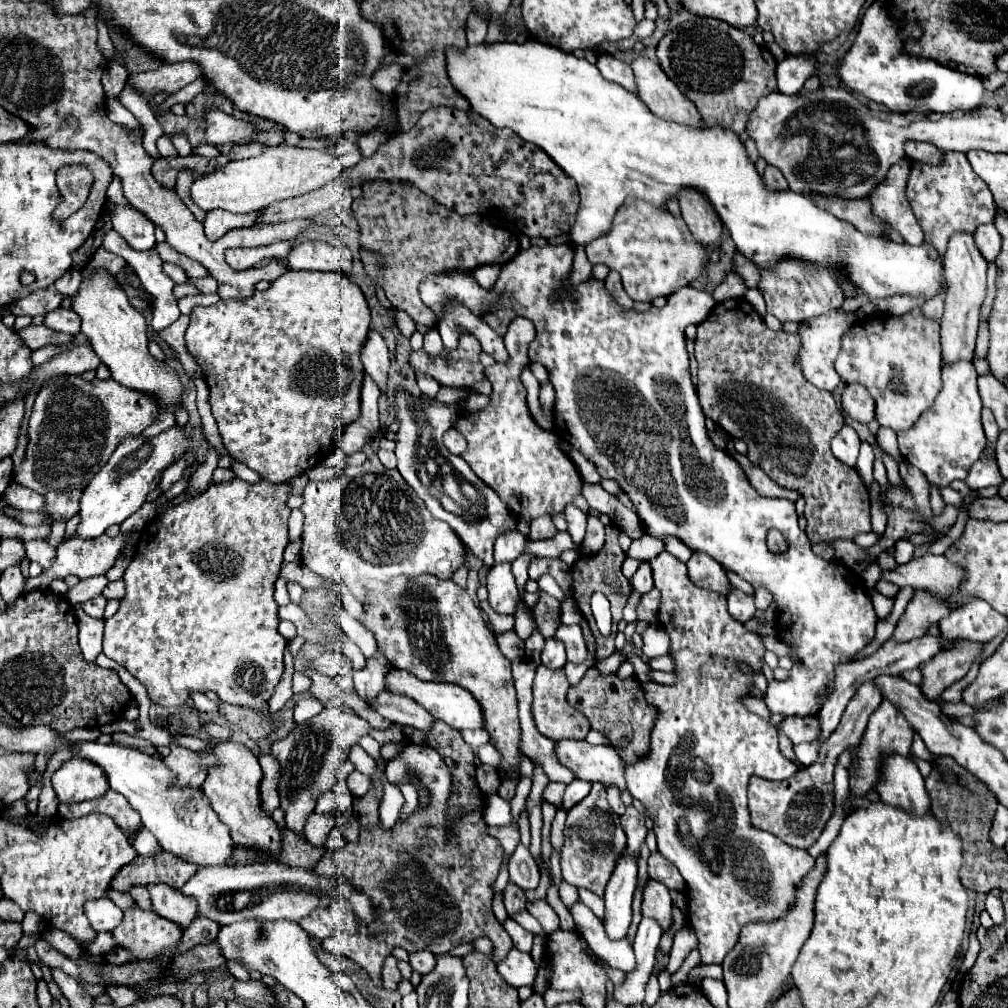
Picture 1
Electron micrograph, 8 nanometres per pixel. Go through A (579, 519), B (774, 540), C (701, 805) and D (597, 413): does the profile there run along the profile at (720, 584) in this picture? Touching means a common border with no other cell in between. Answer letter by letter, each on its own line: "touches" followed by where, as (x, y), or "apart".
A: apart
B: apart
C: touches (699, 585)
D: touches (711, 557)

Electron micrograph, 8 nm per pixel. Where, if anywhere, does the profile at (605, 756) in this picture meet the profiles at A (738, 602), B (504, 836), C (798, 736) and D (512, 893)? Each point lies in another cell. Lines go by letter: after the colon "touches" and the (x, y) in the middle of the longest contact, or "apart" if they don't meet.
A: apart
B: apart
C: apart
D: apart

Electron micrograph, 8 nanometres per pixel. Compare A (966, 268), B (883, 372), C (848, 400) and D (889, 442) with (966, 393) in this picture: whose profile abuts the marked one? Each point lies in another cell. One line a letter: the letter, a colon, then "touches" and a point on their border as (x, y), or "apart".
A: touches (957, 360)
B: touches (933, 402)
C: apart
D: touches (897, 445)

